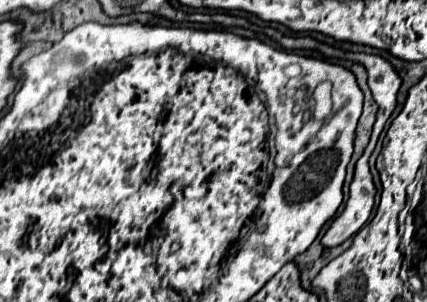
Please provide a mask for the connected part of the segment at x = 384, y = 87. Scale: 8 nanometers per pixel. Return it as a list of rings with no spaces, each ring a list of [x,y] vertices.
[[[351,53],[351,59],[363,63],[369,73],[369,89],[373,93],[373,99],[381,107],[381,111],[377,113],[377,121],[375,121],[375,135],[379,135],[383,129],[381,125],[385,125],[385,121],[389,119],[389,115],[395,109],[397,91],[401,87],[401,77],[393,69],[393,65],[389,61],[385,61],[381,55]]]

